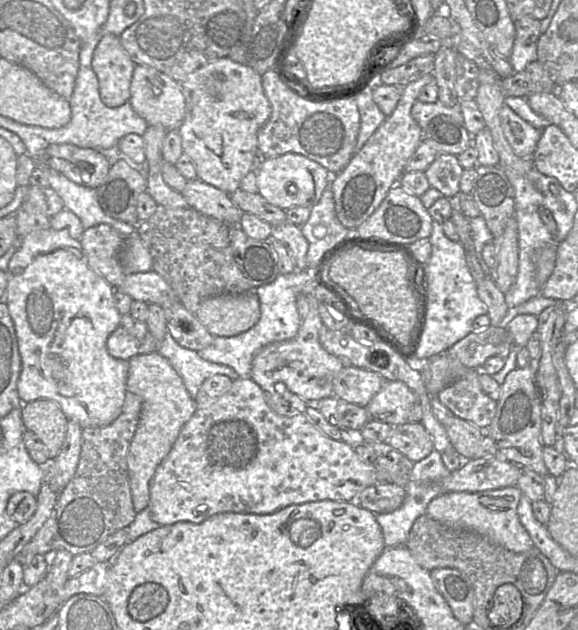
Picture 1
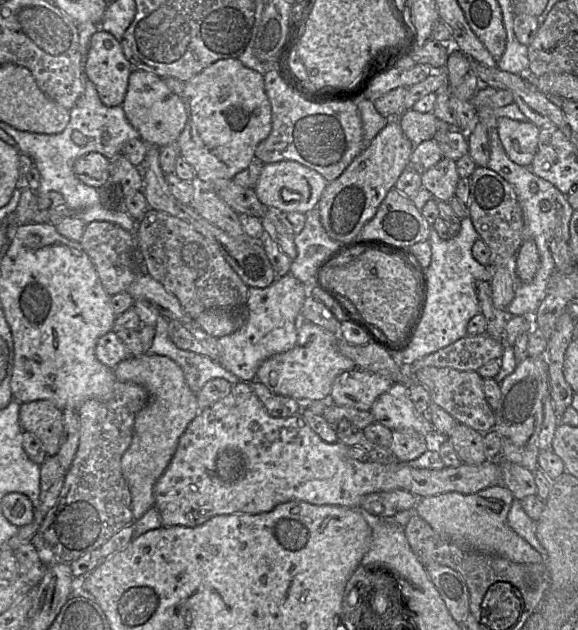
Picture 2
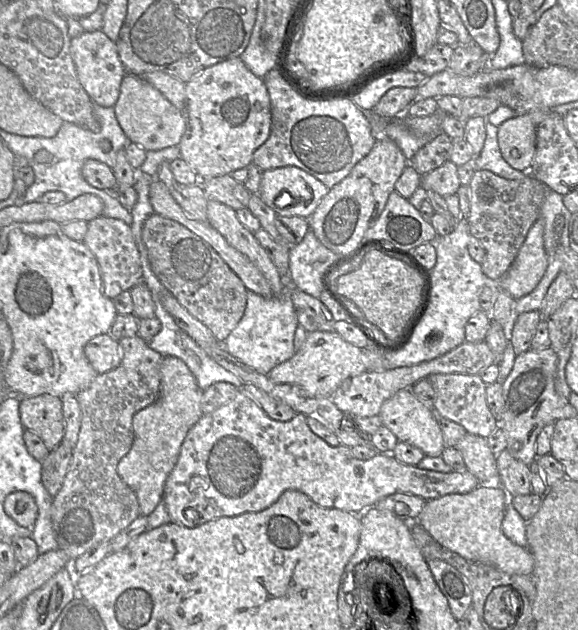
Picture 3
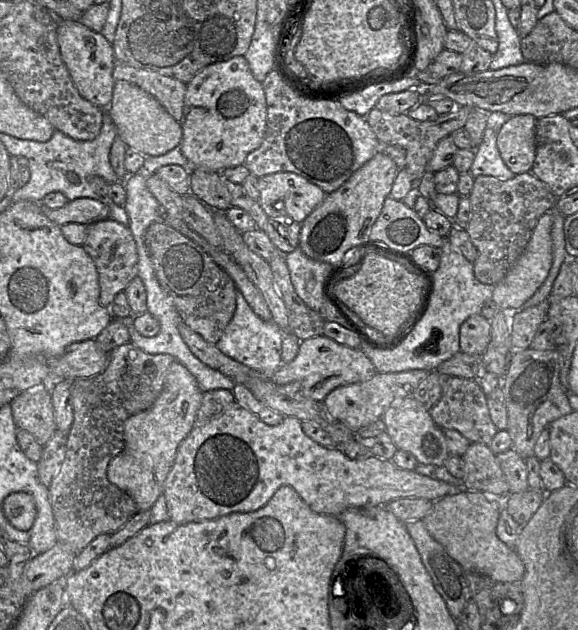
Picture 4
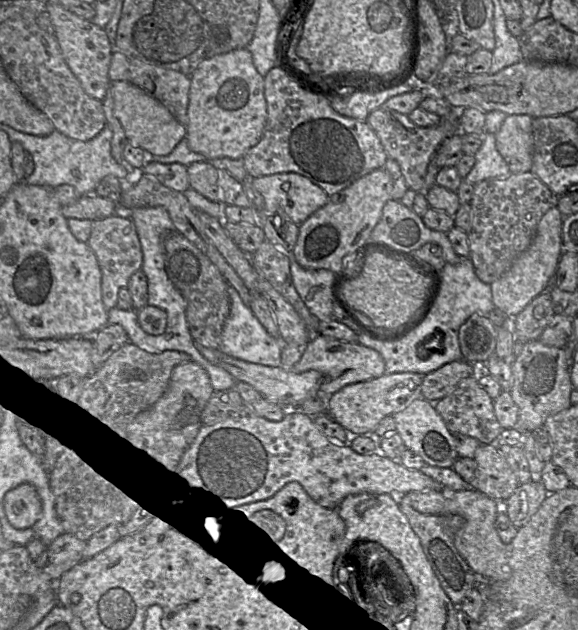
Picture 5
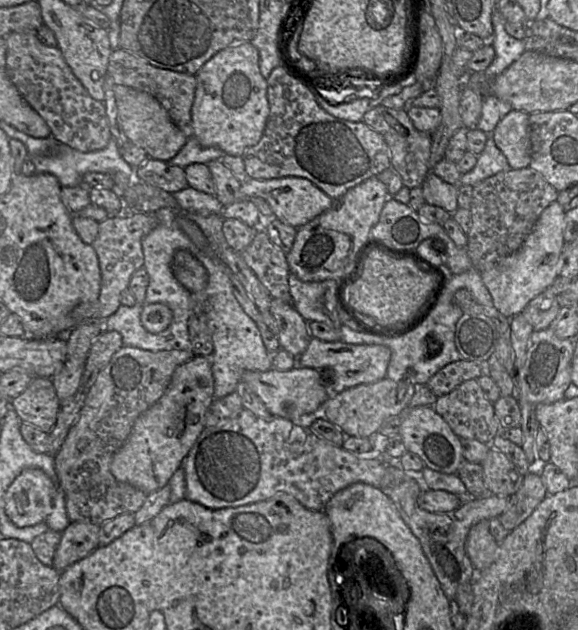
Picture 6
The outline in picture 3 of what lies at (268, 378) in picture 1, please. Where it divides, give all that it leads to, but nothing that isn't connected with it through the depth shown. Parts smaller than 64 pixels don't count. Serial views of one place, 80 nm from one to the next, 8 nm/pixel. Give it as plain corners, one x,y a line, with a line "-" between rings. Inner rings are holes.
313,331
307,333
305,342
289,360
275,366
267,376
277,384
299,385
309,396
331,398
344,380
365,371
361,348
344,340
336,331

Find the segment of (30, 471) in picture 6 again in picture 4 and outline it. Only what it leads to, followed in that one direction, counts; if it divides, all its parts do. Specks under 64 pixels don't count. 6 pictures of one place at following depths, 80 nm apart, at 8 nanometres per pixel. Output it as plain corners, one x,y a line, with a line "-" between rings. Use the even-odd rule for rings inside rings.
22,491
9,494
3,501
3,510
11,523
20,530
30,530
37,516
34,497

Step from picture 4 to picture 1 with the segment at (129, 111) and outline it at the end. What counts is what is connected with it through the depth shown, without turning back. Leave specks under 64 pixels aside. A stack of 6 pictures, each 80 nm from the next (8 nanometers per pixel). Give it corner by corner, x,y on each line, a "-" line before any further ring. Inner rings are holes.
135,65
130,84
129,103
148,125
161,125
167,131
178,129
185,117
185,98
181,83
146,65

